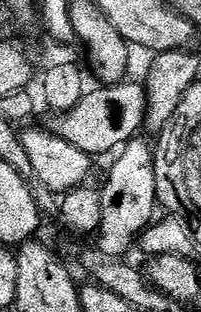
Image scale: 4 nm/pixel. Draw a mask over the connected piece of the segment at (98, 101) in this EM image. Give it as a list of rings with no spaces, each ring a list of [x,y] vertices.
[[[143,81],[113,82],[99,87],[101,90],[89,89],[80,103],[64,113],[57,113],[50,123],[52,133],[74,148],[82,148],[90,156],[119,151],[125,142],[132,141],[141,133],[144,126],[144,113],[148,110],[146,86]]]

